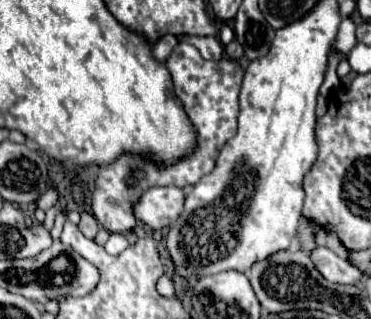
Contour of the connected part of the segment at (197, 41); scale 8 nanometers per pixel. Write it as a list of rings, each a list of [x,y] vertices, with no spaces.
[[[183,36],[183,38],[179,38],[179,40],[193,44],[193,46],[201,52],[201,56],[203,56],[205,60],[219,60],[219,56],[221,56],[219,40],[213,38],[213,36]]]

